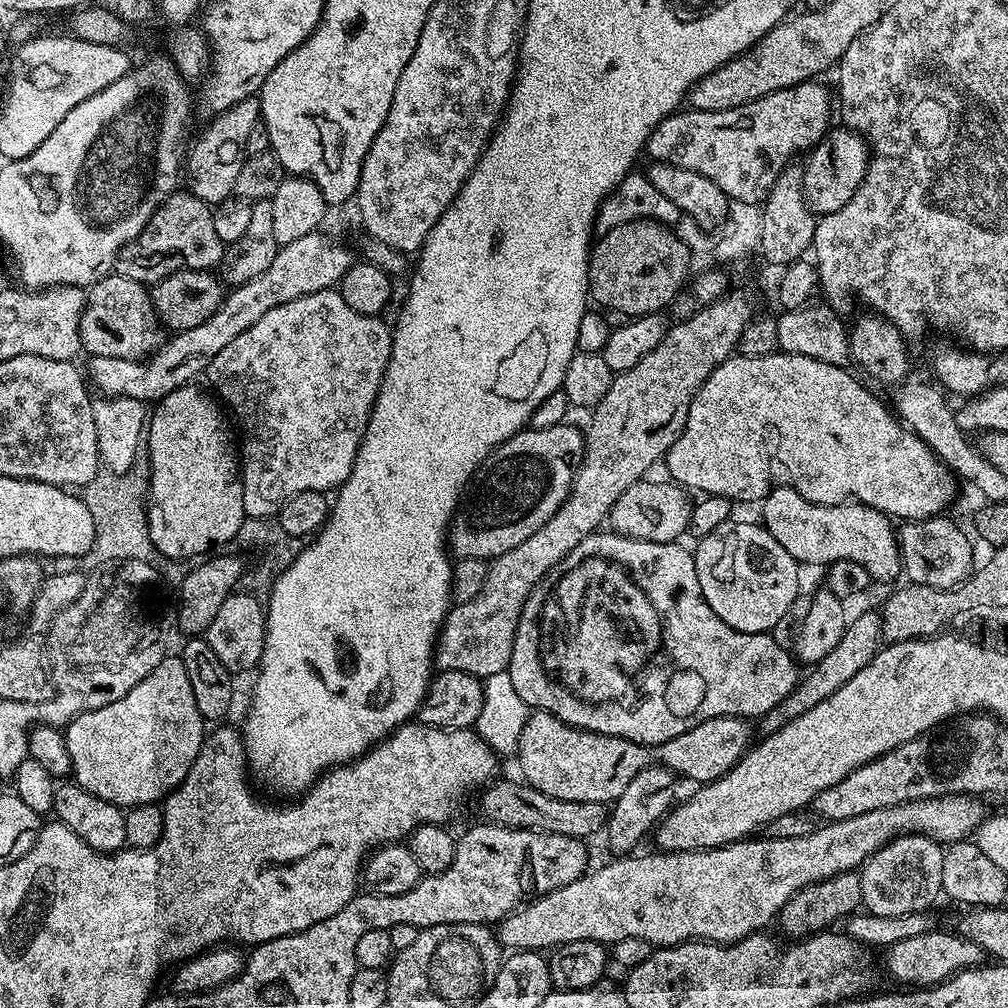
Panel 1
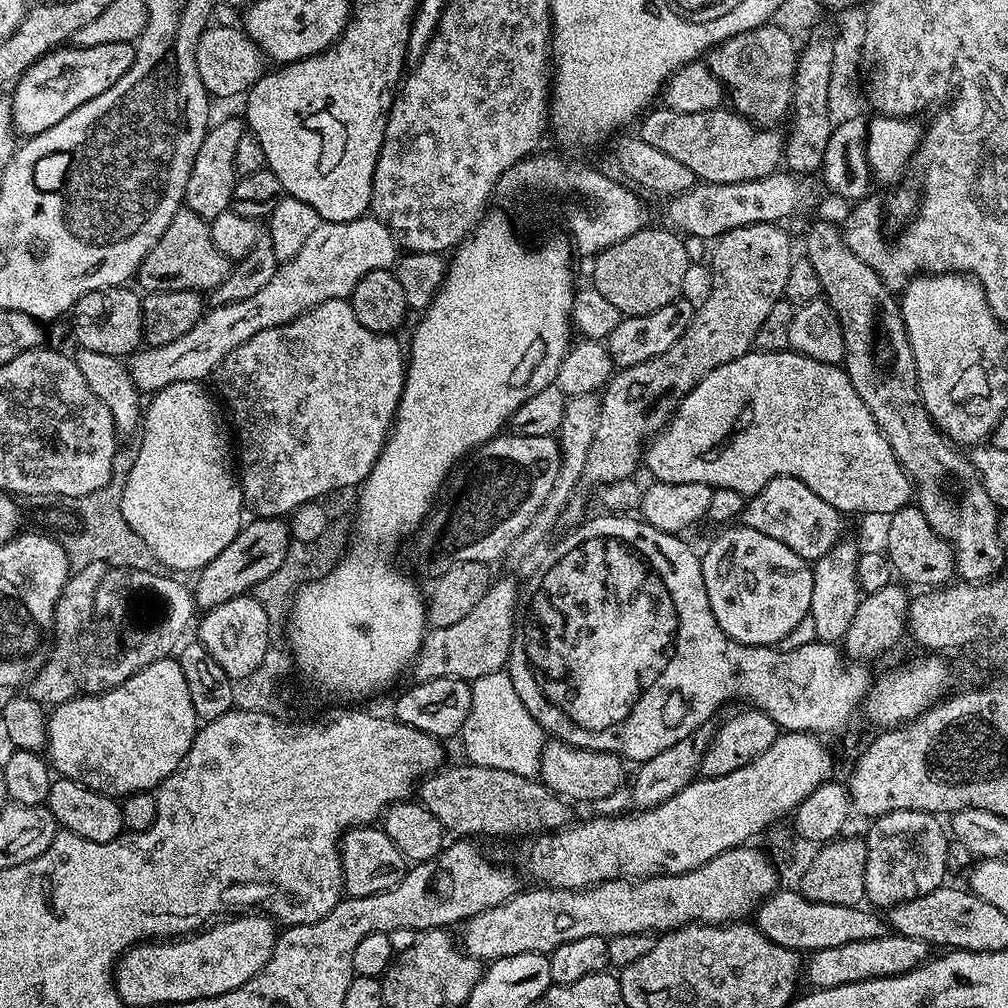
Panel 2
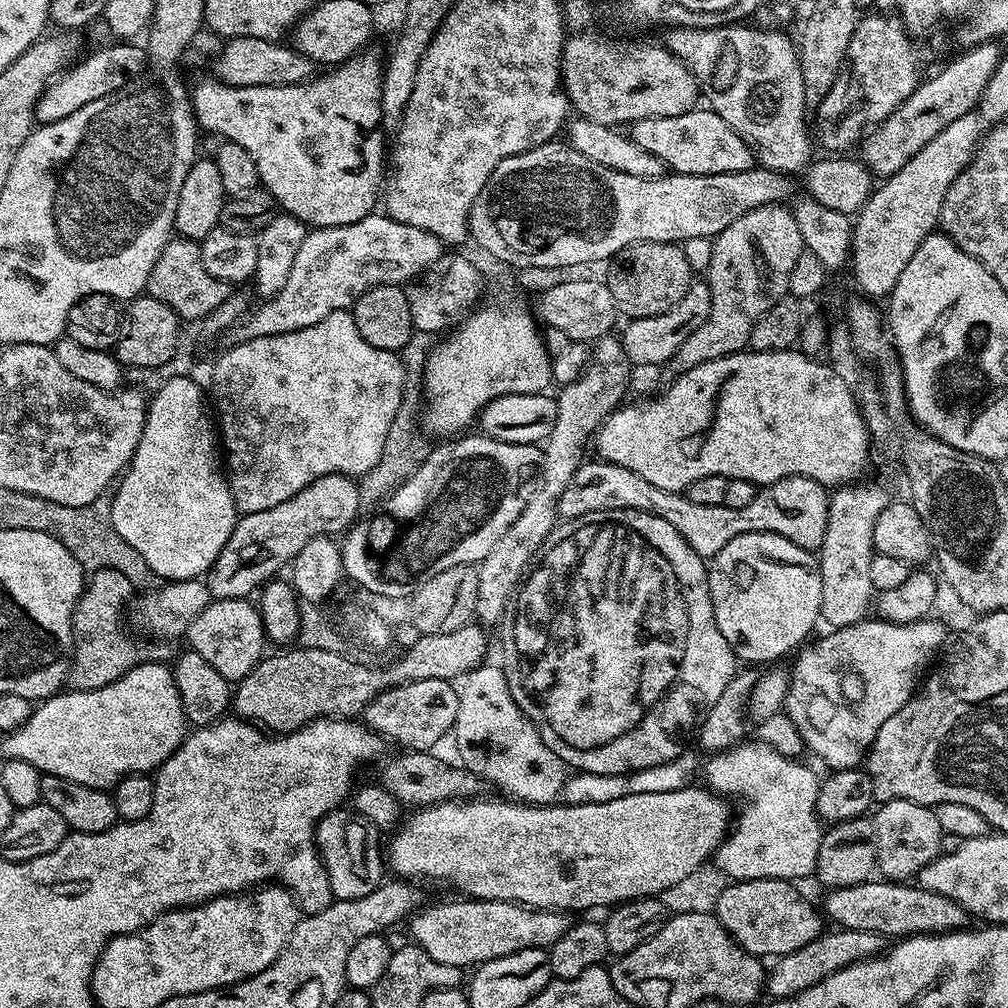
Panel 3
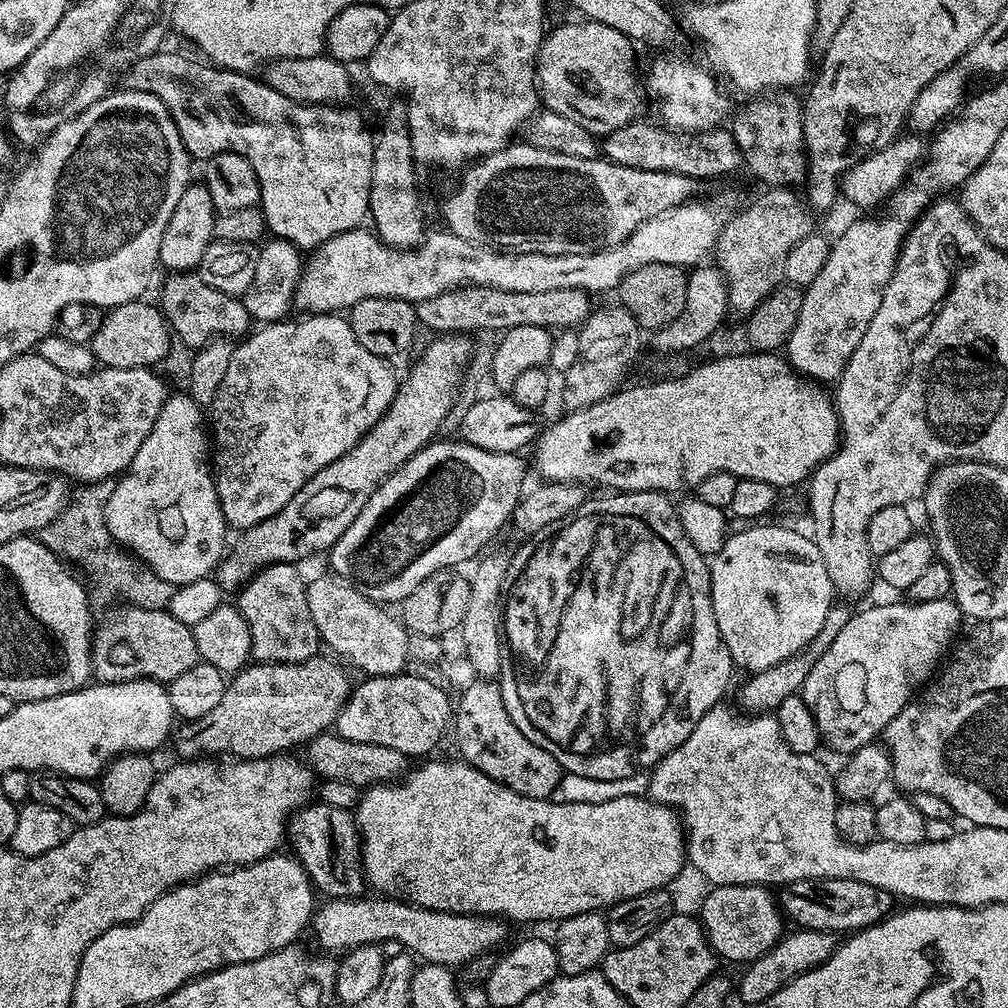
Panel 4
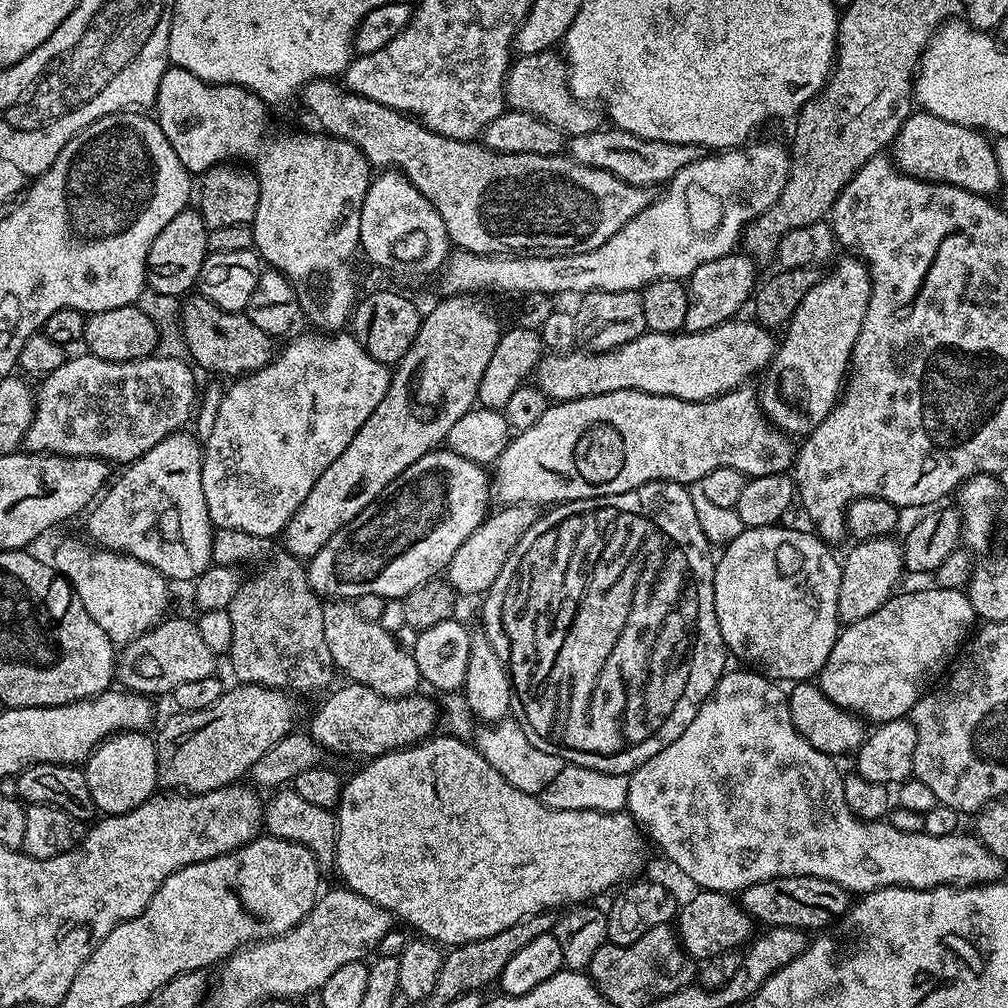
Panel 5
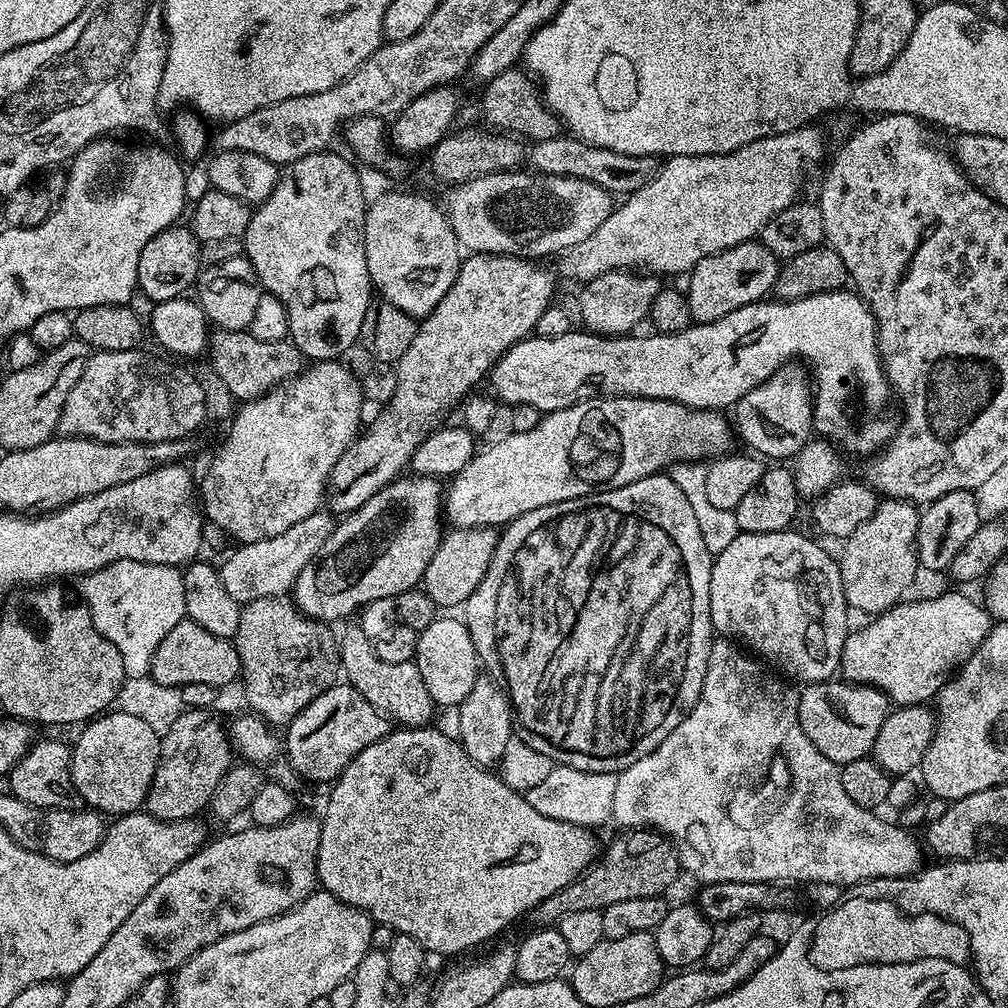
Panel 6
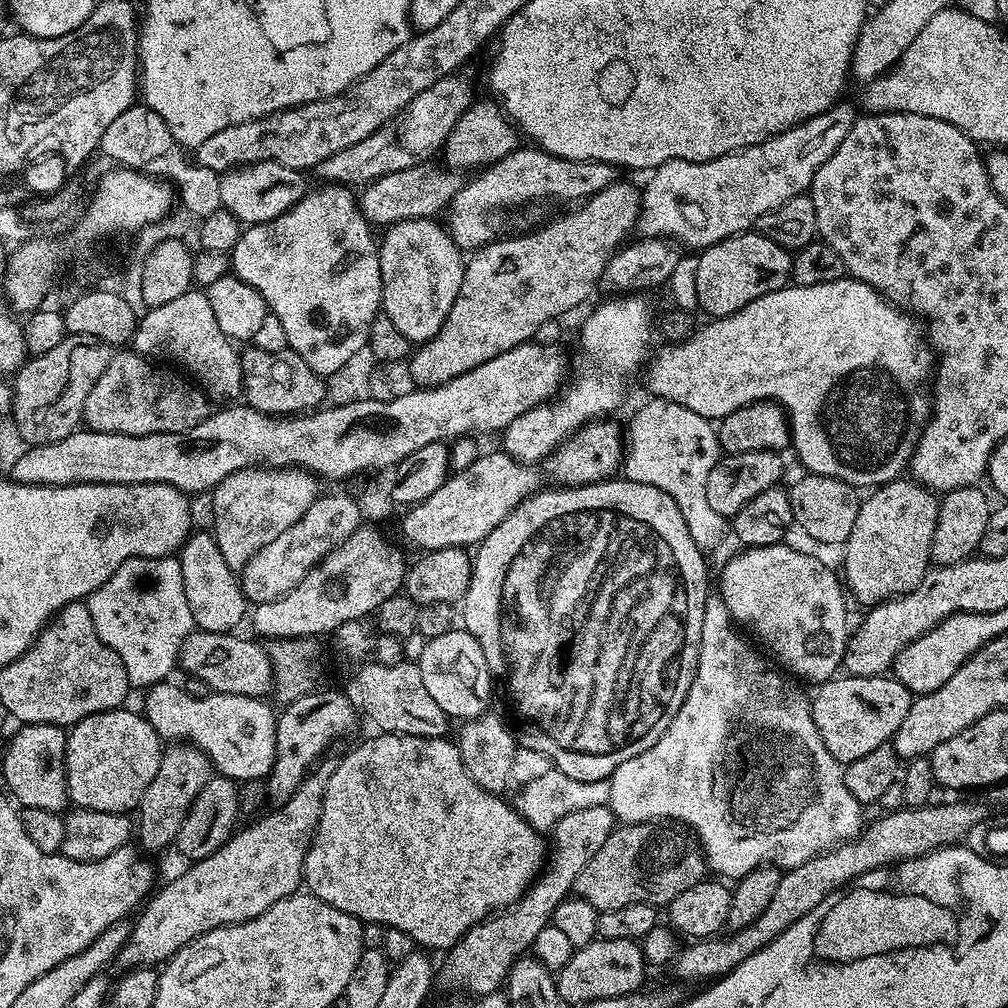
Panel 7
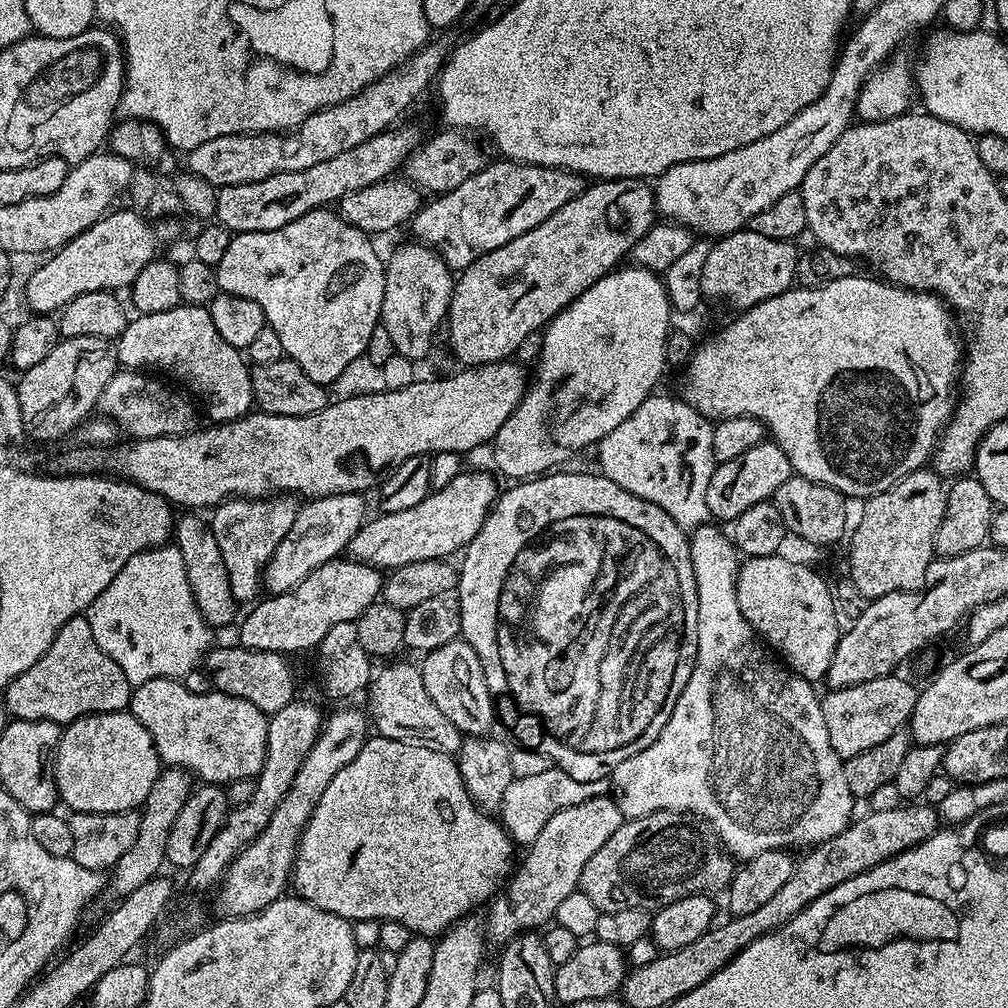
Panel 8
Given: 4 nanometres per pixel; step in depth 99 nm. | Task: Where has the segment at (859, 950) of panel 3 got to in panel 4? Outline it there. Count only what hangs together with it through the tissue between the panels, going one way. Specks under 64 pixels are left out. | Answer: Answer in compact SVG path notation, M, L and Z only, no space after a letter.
M809 928L792 931L781 936L773 948L766 950L766 954L762 954L762 958L752 961L741 971L744 973L741 974L740 980L738 976L738 1000L740 996L742 1003L755 1006L758 1002L766 1002L770 994L782 990L782 986L786 986L804 972L814 970L822 962L826 962L830 954L834 954L838 943L837 933L810 930Z

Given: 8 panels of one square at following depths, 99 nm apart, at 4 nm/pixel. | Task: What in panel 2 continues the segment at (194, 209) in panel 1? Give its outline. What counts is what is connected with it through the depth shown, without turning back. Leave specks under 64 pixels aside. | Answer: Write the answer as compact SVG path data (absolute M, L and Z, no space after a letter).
M181 206L166 234L150 250L150 254L142 265L143 275L148 275L152 280L161 280L161 285L172 286L178 282L182 290L208 294L216 289L230 271L230 262L214 246L212 226L198 214L194 214L187 206Z

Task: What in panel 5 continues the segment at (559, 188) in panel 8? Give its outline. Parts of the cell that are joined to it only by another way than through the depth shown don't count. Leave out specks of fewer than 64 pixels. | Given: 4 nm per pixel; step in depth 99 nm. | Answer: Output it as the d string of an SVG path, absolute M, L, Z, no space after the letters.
M601 126L594 132L571 137L567 141L566 152L571 159L577 160L582 166L590 166L594 170L606 170L610 174L614 174L614 178L622 178L622 182L630 182L634 186L646 189L651 189L652 184L657 184L657 186L667 184L669 180L674 178L674 174L678 174L678 170L682 170L687 164L693 164L702 155L699 144L675 144L674 142L643 140L615 126Z

